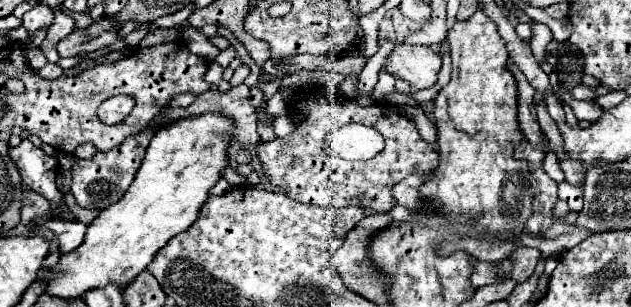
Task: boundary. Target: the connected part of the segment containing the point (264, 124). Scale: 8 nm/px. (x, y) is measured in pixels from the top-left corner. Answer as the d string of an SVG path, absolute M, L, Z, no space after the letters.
M260 109L260 117L258 117L258 133L260 133L260 137L262 137L262 141L272 141L276 135L274 135L274 131L272 131L272 125L270 125L270 115L266 115L264 113L264 109Z

